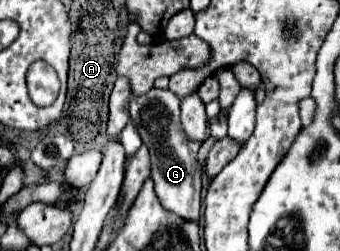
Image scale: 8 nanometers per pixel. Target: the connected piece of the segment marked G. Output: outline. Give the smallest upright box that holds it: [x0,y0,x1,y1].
[130,89,202,221]

